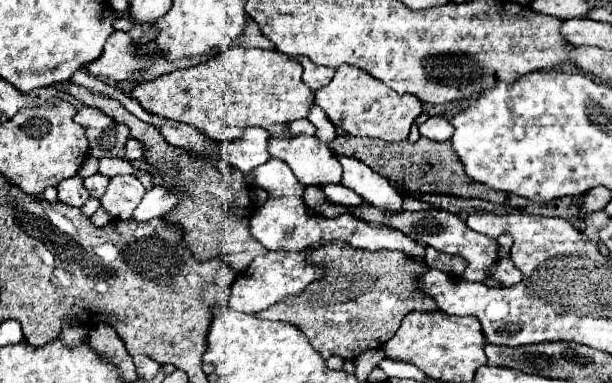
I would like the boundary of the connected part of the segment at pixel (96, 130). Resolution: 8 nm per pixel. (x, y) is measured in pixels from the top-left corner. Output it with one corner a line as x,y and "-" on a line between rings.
88,106
78,108
74,122
86,130
90,154
94,158
104,158
104,156
124,158
124,144
128,140
128,128
124,124
118,124
104,112

